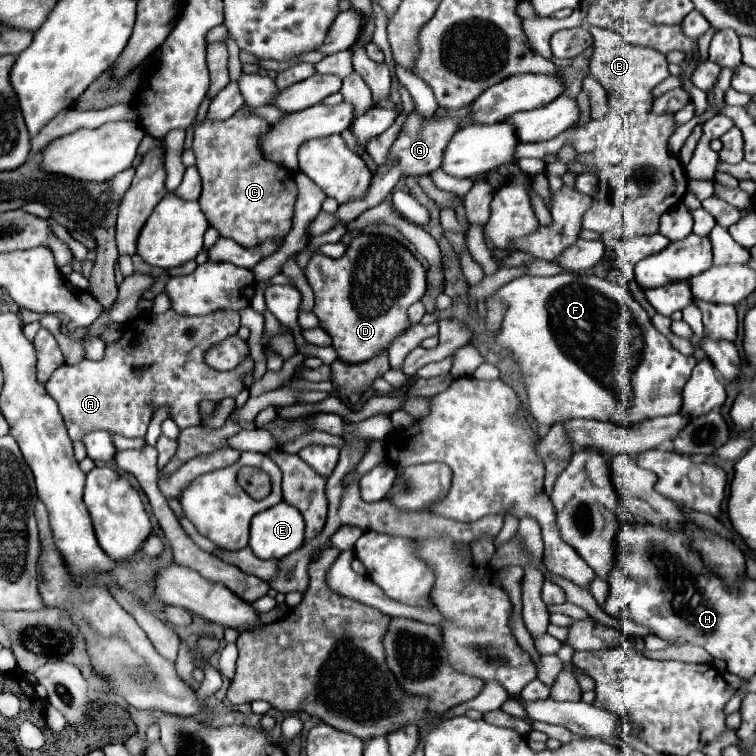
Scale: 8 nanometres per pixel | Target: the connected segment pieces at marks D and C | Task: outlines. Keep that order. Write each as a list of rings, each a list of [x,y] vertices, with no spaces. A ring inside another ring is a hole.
[[[356,236],[348,246],[348,252],[338,260],[328,258],[320,252],[312,252],[304,268],[304,276],[316,296],[312,312],[318,316],[320,328],[330,334],[332,348],[336,350],[338,360],[342,360],[344,364],[362,364],[388,350],[394,338],[398,338],[408,326],[412,326],[408,322],[408,308],[426,292],[424,266],[404,246],[386,236]]]
[[[241,110],[228,120],[204,118],[194,128],[192,150],[202,178],[198,204],[220,236],[232,238],[244,248],[256,248],[268,238],[284,240],[292,228],[294,202],[298,196],[294,182],[296,172],[270,164],[258,148],[258,140],[266,128],[270,128],[270,124],[264,118]]]

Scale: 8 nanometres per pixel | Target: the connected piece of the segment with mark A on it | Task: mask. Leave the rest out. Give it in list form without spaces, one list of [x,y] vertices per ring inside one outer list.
[[[168,310],[160,316],[138,316],[128,324],[134,326],[128,326],[118,342],[108,344],[102,360],[82,360],[76,366],[62,364],[46,382],[46,390],[60,408],[70,440],[82,440],[92,430],[144,438],[158,406],[170,406],[178,428],[198,426],[198,404],[202,400],[220,402],[228,396],[236,398],[244,388],[242,374],[254,368],[254,362],[242,362],[236,370],[218,372],[204,362],[206,348],[238,332],[240,316],[236,312],[180,316]]]

